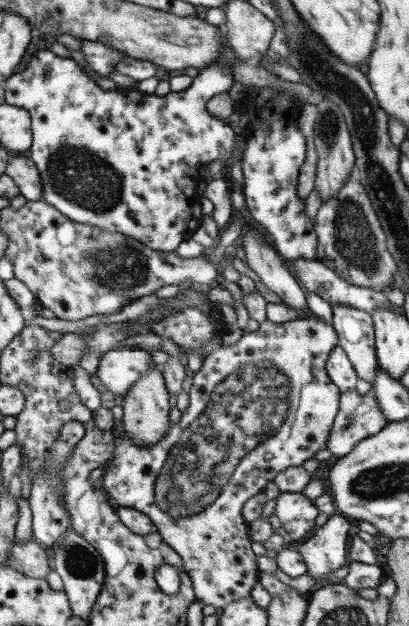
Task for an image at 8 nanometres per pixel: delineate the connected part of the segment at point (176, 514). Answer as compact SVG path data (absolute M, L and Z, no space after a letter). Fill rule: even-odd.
M297 318L284 323L271 322L268 320L260 325L253 332L247 332L233 345L221 346L213 351L202 363L201 368L192 374L193 385L191 386L189 396L189 408L182 413L178 423L170 426L170 432L152 446L138 446L134 440L125 432L123 437L117 439L114 458L104 469L104 475L100 481L100 486L107 492L110 503L115 508L129 508L147 514L154 526L158 529L161 537L183 557L185 571L193 580L195 586L196 600L204 604L210 604L215 608L227 608L232 602L242 600L242 598L252 598L252 590L255 583L259 581L259 564L257 564L257 555L253 552L253 541L250 538L249 524L243 517L243 508L247 501L251 500L260 492L265 492L269 482L274 482L279 472L287 470L292 466L301 466L305 460L315 458L315 452L327 449L330 432L342 404L342 389L335 384L327 370L327 363L330 360L332 352L339 342L338 332L332 323L325 320L309 318Z

